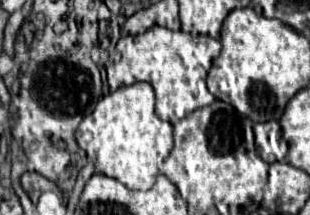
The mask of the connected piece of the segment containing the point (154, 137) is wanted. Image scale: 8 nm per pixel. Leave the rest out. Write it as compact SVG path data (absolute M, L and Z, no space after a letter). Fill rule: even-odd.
M145 81L103 97L93 113L81 121L75 137L87 159L95 165L95 171L141 191L153 187L161 161L173 149L173 127L155 115L155 91Z

